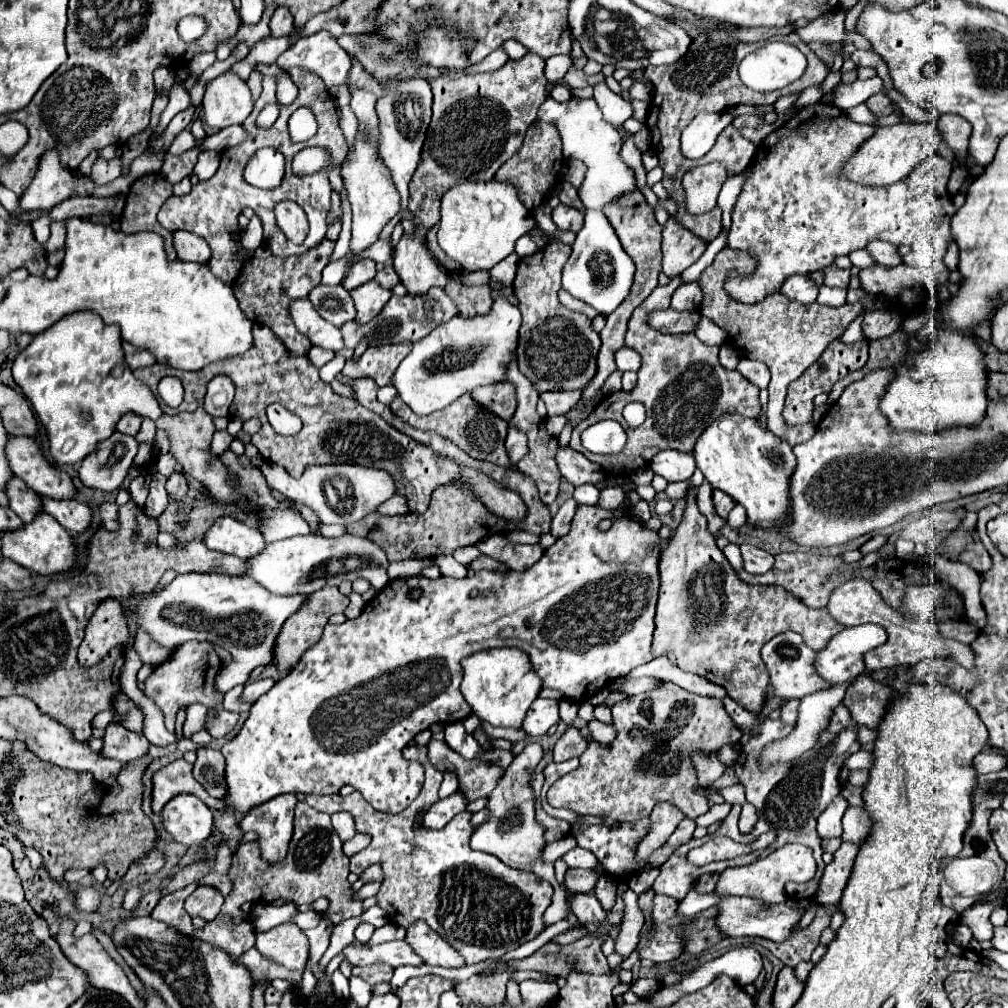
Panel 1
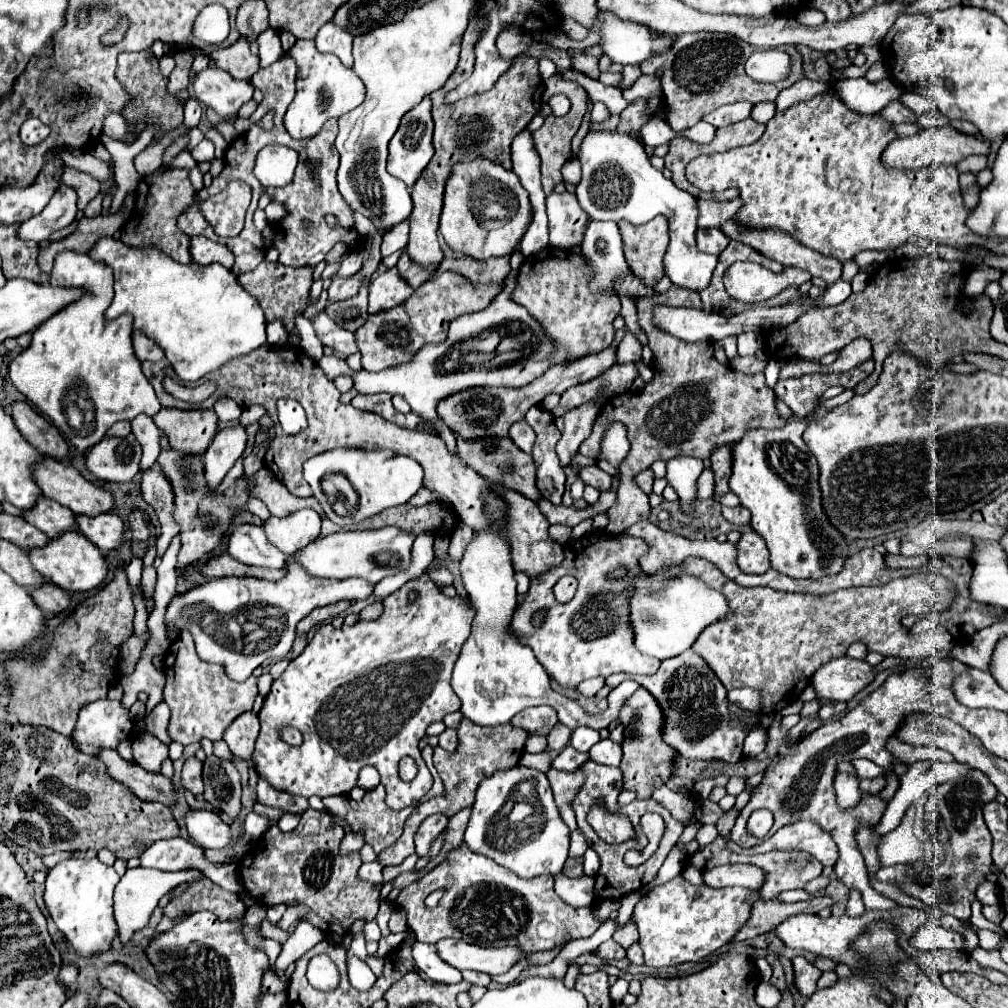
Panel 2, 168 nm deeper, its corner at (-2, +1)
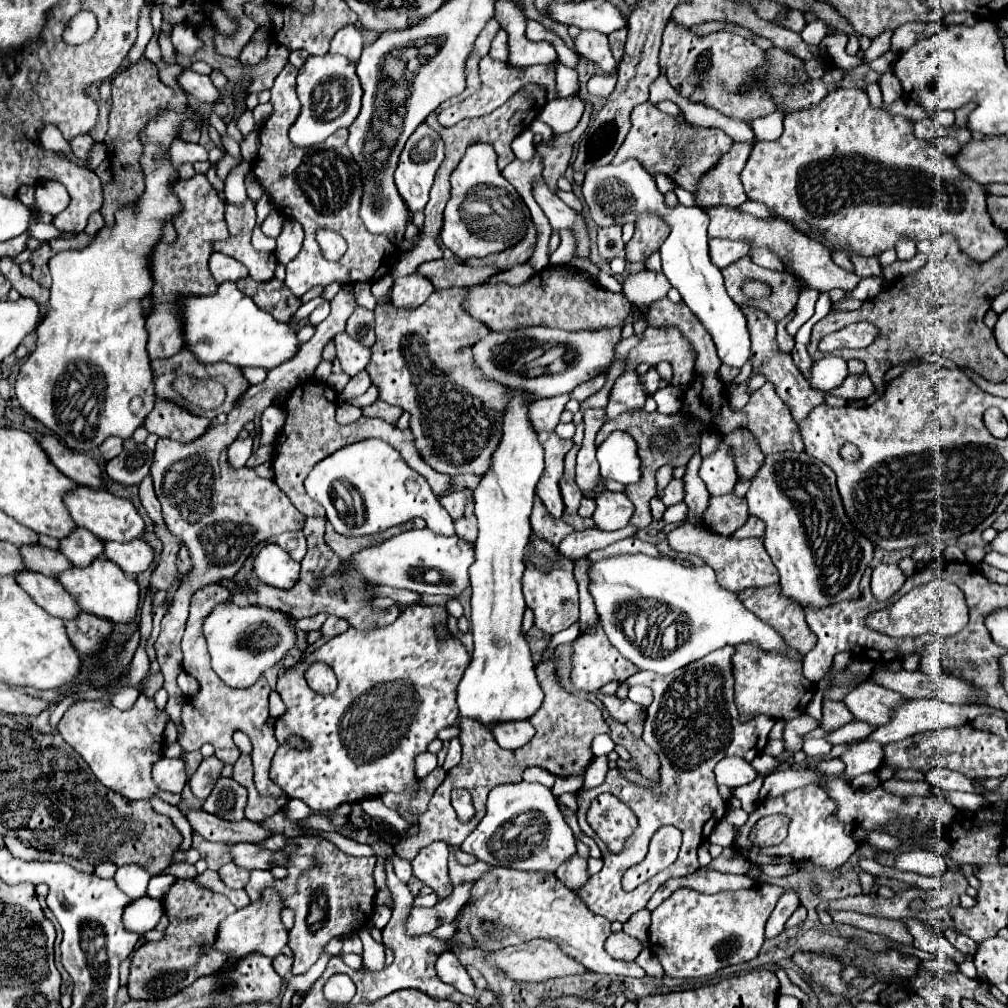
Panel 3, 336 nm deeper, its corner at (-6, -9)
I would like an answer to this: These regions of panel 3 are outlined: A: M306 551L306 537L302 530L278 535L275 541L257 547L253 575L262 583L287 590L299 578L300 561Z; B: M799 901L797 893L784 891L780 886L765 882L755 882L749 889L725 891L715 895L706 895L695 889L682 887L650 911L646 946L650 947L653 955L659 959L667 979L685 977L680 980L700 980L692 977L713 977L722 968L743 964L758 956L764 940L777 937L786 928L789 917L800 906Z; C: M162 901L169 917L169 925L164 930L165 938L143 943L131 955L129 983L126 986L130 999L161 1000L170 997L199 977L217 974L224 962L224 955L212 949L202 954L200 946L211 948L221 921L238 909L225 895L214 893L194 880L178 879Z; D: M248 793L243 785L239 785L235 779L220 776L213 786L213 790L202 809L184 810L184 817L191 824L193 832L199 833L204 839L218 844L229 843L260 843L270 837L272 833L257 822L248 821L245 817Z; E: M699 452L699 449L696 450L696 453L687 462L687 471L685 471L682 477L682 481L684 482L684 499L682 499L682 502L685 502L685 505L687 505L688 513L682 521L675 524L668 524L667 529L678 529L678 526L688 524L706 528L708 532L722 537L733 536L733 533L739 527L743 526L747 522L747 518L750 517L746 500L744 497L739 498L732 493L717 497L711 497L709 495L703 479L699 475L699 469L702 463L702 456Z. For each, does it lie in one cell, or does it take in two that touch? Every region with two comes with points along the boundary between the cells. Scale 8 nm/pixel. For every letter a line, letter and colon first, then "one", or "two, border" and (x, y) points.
A: two, border (274, 541), (294, 560), (299, 562)
B: two, border (785, 891), (779, 896), (765, 922), (763, 933), (765, 938)
C: one
D: two, border (202, 810), (206, 810), (225, 820), (239, 821), (246, 818)
E: two, border (711, 497), (702, 514), (704, 527)

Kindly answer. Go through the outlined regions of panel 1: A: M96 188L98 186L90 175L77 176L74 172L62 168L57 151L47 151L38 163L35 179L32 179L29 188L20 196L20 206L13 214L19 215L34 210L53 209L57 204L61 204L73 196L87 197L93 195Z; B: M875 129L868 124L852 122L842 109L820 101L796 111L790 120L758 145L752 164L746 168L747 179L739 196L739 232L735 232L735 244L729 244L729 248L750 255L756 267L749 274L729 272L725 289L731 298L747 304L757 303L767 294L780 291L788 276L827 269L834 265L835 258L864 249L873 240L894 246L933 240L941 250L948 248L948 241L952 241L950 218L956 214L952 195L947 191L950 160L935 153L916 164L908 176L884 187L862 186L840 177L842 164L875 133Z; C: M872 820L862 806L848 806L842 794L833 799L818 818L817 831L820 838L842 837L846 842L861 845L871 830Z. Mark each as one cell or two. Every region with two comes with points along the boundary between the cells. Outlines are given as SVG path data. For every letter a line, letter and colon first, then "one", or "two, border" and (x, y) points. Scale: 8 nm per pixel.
A: one
B: one
C: two, border (848, 806), (841, 818), (842, 836)

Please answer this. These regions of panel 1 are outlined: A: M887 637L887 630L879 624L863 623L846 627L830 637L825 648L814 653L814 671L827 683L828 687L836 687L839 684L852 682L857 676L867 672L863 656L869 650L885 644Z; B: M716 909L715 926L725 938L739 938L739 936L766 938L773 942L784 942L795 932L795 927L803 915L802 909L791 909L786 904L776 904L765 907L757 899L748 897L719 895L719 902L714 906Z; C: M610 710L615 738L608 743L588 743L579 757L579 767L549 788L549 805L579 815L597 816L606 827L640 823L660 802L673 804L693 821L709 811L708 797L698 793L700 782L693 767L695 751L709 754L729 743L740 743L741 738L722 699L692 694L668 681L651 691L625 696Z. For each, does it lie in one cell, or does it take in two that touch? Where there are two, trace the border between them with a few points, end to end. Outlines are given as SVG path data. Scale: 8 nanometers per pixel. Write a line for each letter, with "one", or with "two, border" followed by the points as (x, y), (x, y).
A: one
B: one
C: one

